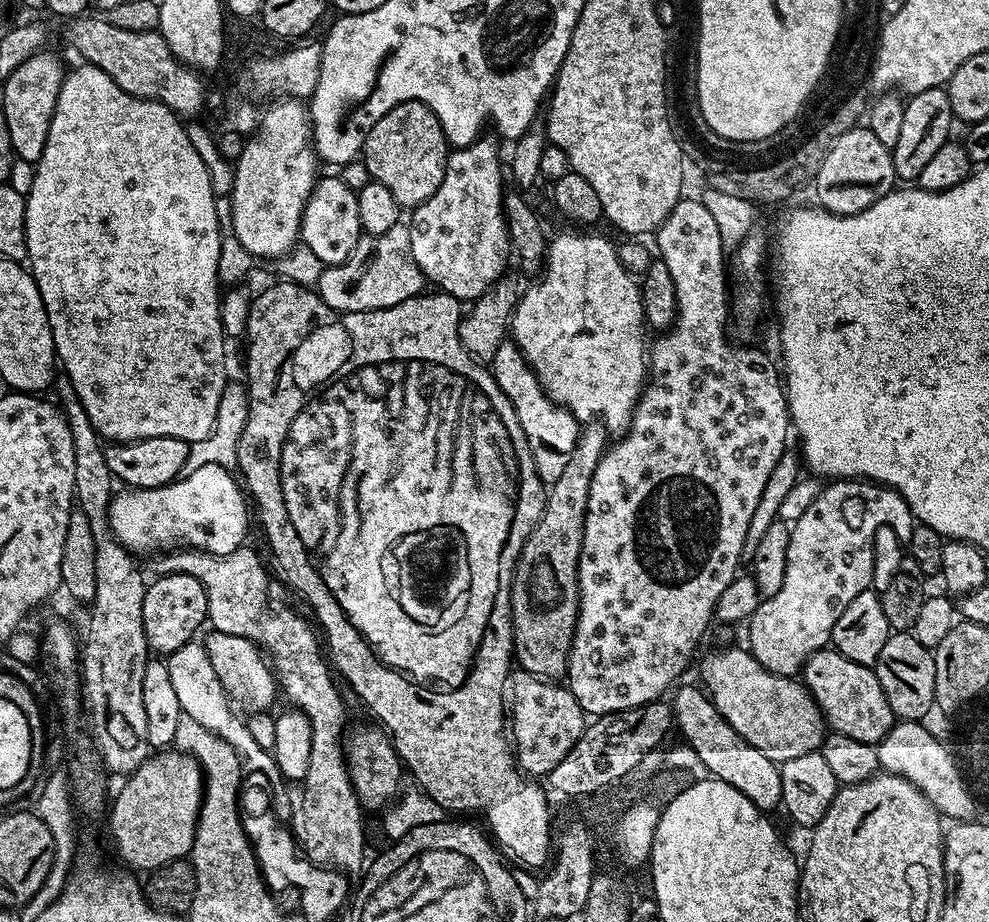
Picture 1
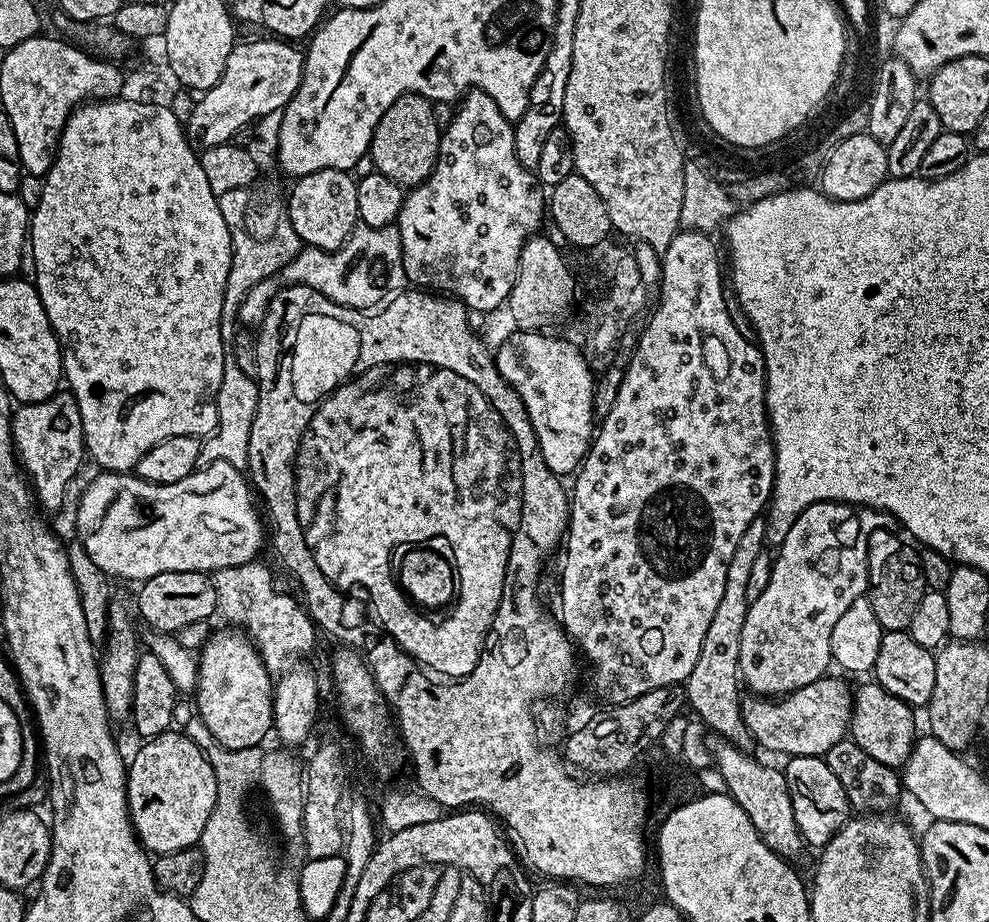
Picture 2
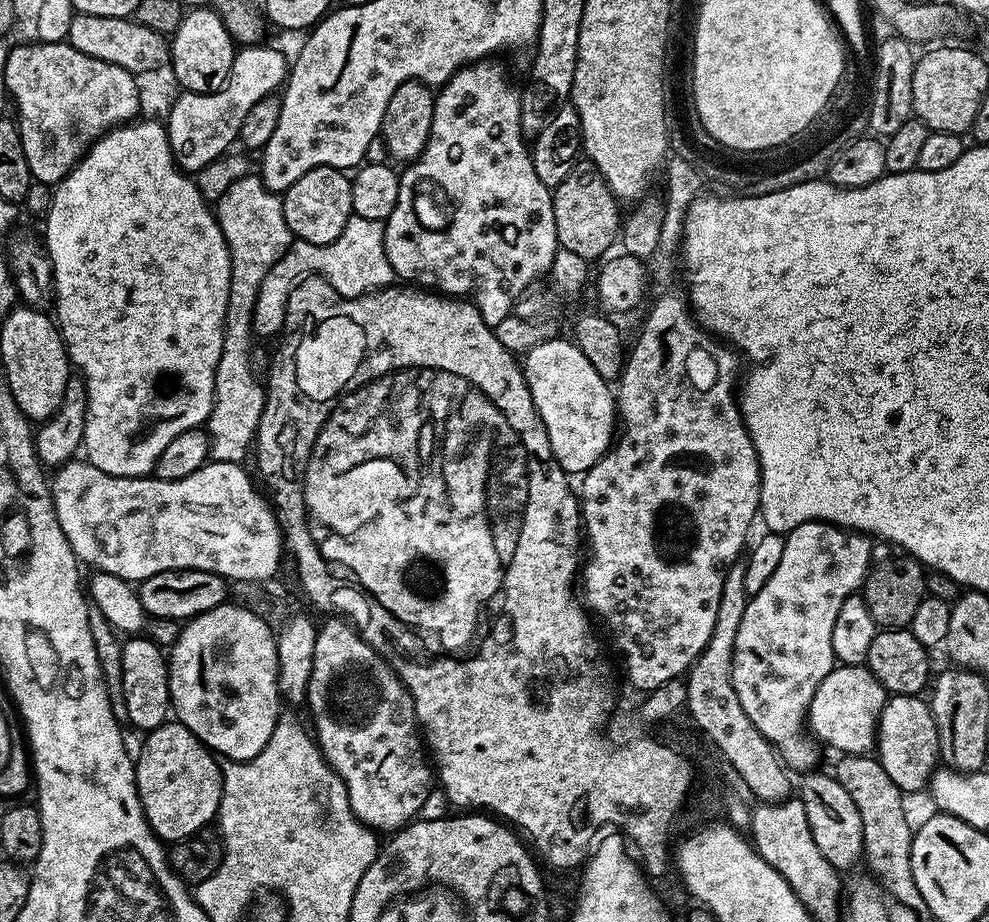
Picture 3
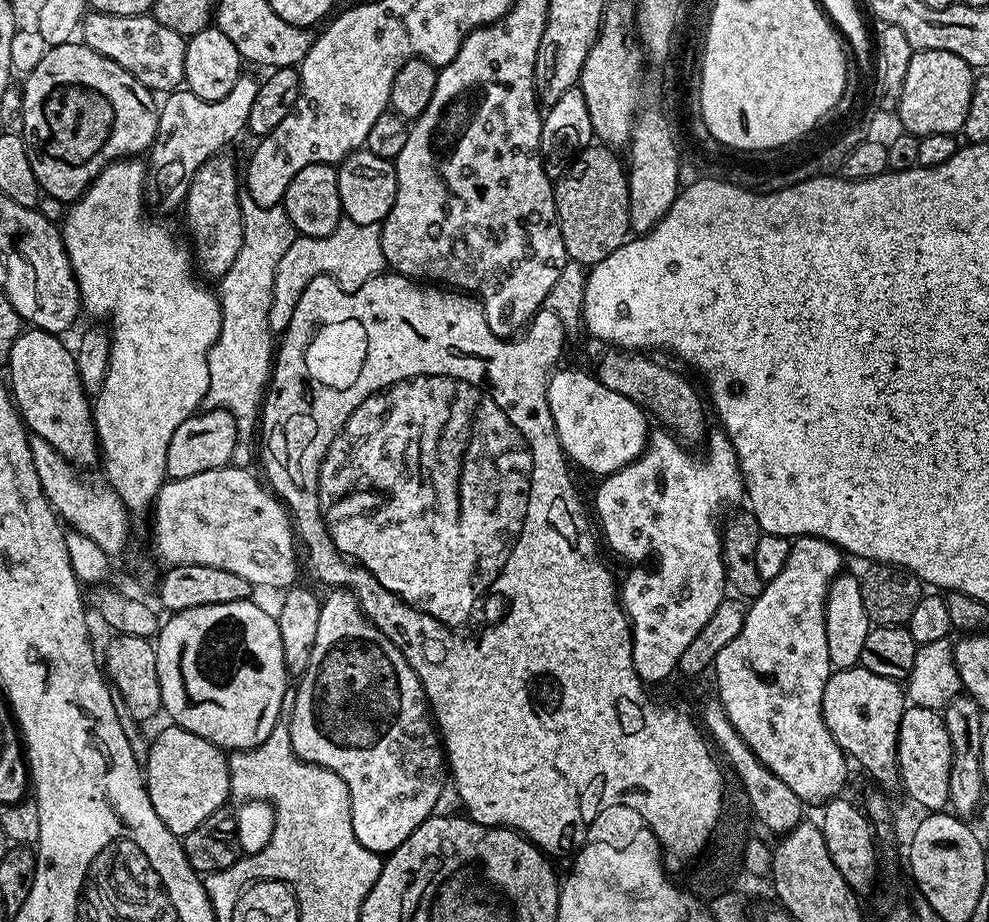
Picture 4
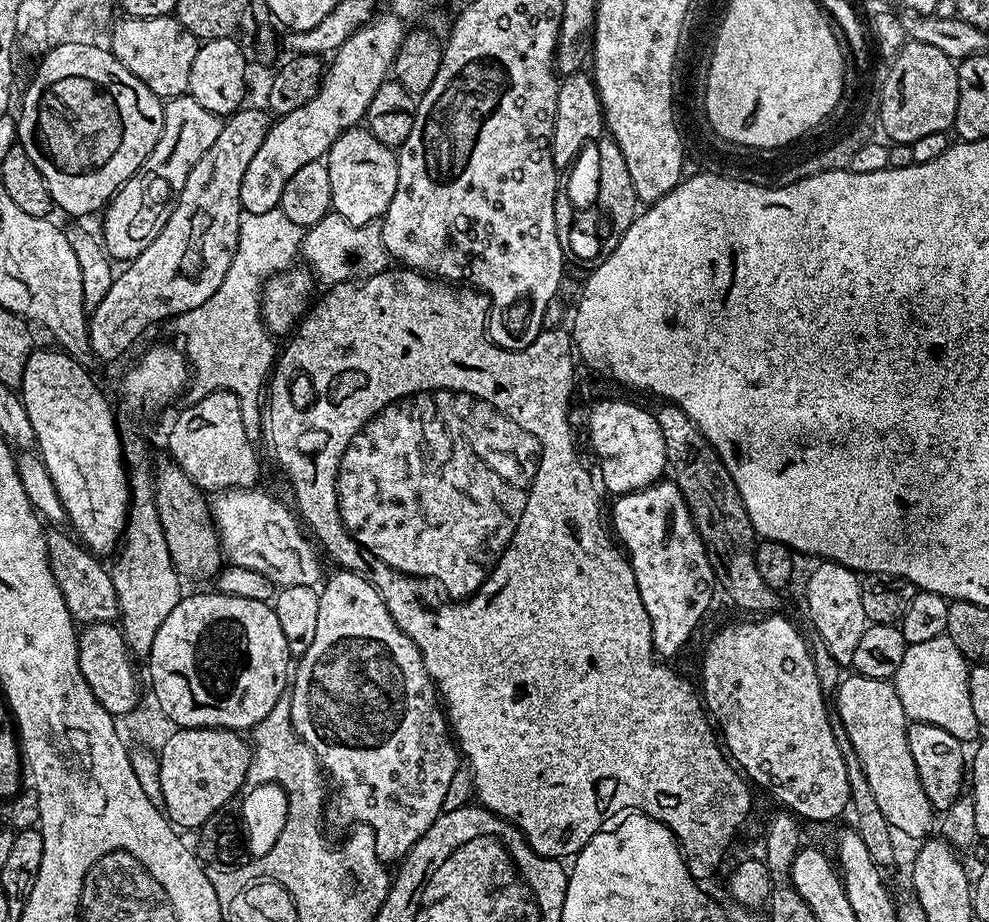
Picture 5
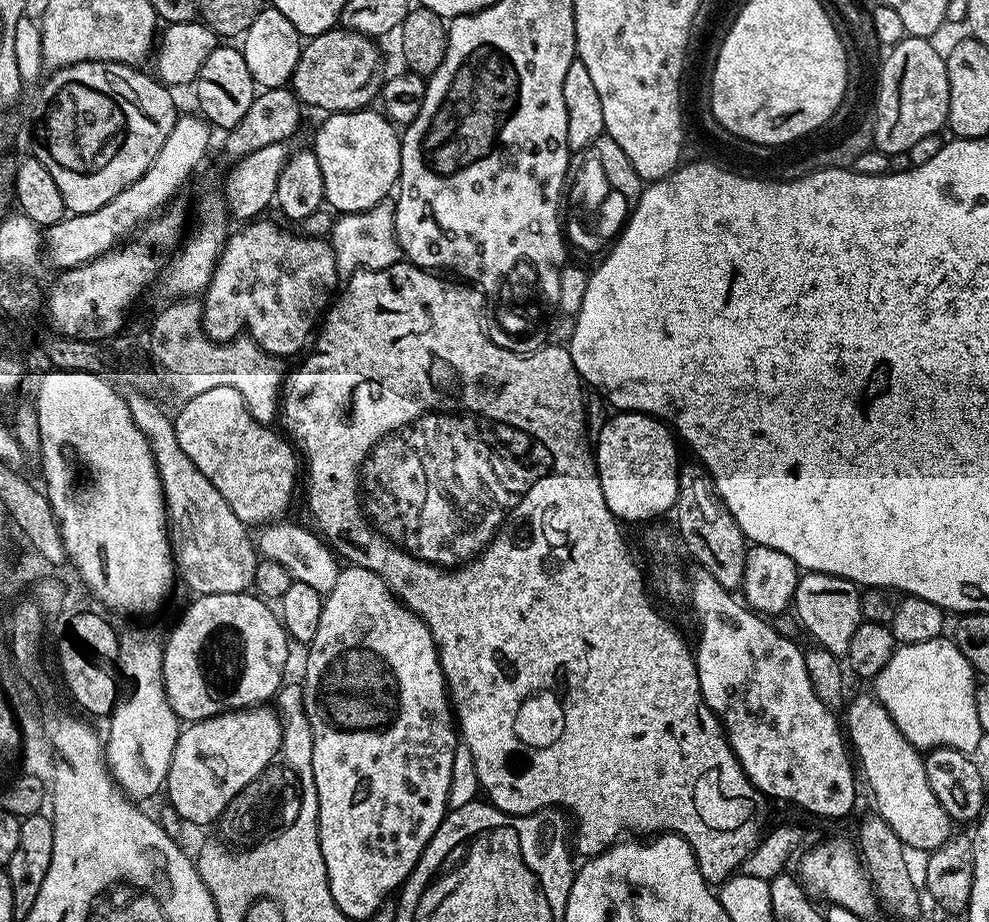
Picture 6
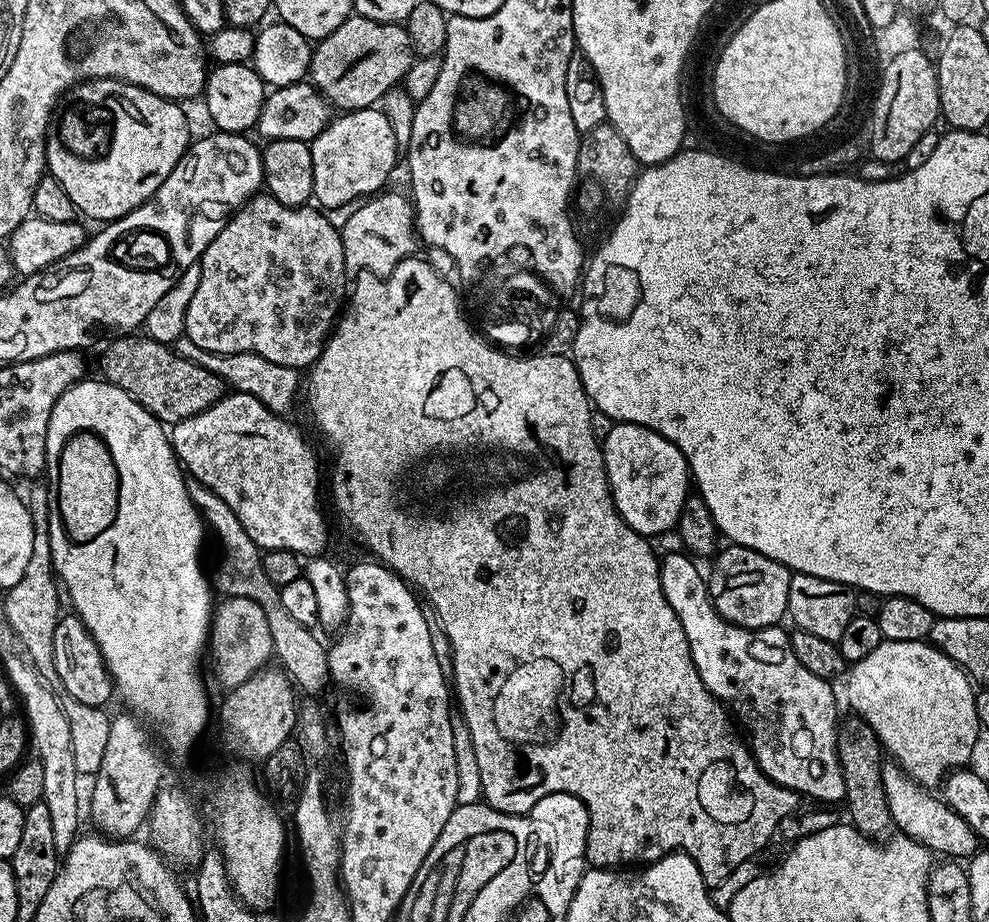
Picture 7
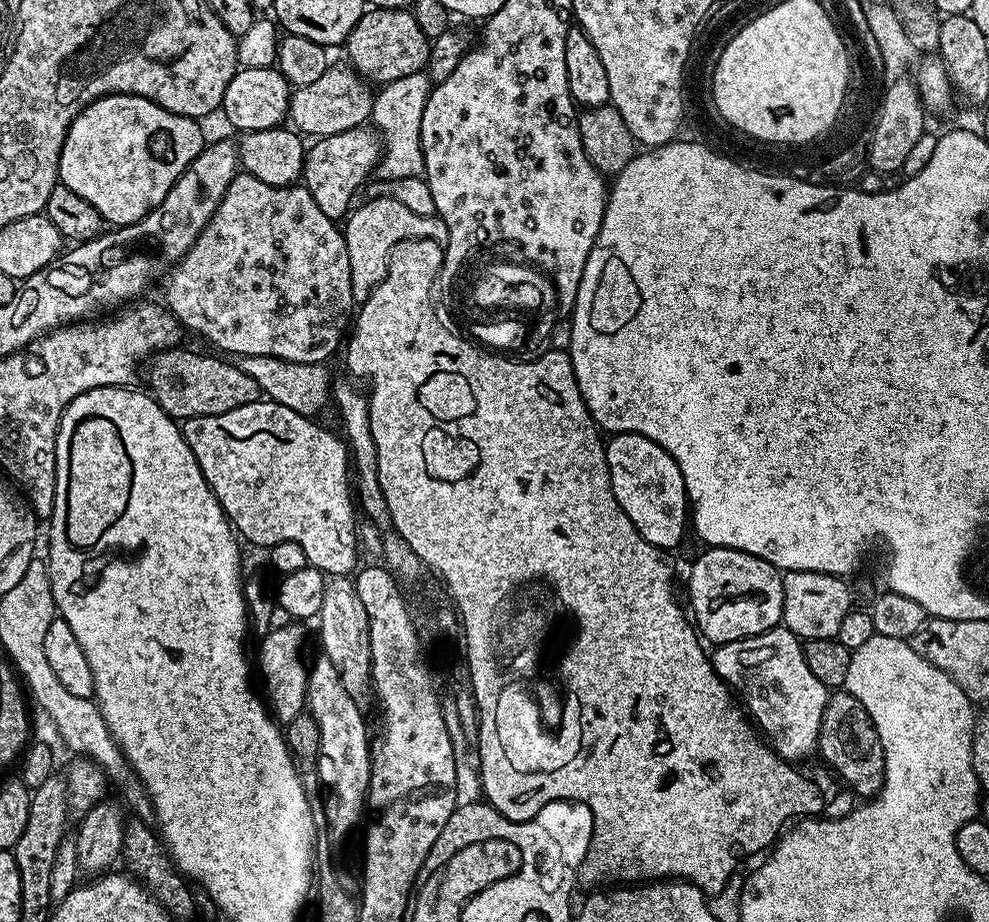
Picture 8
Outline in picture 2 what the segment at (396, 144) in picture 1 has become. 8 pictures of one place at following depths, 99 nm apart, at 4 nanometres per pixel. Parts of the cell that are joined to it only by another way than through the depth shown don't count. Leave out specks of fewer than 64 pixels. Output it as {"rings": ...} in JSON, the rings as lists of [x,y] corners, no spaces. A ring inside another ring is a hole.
{"rings":[[[417,92],[399,96],[394,106],[390,106],[390,110],[386,110],[382,118],[378,118],[378,126],[372,135],[370,154],[374,158],[376,171],[405,190],[421,184],[436,165],[442,124],[436,121],[436,112],[432,108],[435,108],[433,101],[418,95]]]}

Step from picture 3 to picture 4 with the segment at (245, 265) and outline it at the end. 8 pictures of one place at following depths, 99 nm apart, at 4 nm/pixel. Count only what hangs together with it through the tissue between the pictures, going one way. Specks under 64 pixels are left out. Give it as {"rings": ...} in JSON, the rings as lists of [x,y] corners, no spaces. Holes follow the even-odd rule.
{"rings":[[[246,194],[239,197],[239,203],[244,236],[233,265],[218,280],[220,333],[208,355],[210,386],[204,395],[203,407],[208,410],[225,408],[236,419],[236,445],[231,467],[248,468],[252,460],[252,443],[258,440],[262,401],[274,367],[274,334],[268,328],[274,274],[278,262],[282,262],[282,254],[290,250],[294,229],[283,207],[258,206],[258,202]]]}

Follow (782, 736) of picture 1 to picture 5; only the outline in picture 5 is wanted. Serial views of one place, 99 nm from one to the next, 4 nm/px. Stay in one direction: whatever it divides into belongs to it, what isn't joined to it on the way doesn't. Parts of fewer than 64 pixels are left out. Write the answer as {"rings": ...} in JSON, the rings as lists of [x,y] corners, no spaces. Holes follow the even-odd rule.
{"rings":[[[848,674],[836,692],[834,712],[840,715],[838,723],[846,726],[846,734],[850,734],[850,742],[854,742],[862,770],[866,770],[866,782],[870,782],[870,790],[882,814],[886,814],[888,825],[923,841],[931,828],[933,831],[934,809],[930,798],[926,798],[926,790],[922,790],[922,778],[918,778],[918,766],[914,766],[910,754],[910,721],[906,710],[902,710],[902,698],[898,698],[895,683]]]}

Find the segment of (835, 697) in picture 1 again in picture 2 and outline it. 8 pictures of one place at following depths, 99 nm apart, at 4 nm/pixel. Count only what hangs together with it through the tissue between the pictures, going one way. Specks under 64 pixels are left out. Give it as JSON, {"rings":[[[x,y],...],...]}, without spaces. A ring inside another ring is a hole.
{"rings":[[[875,682],[864,684],[860,689],[857,687],[854,692],[850,738],[858,746],[862,746],[862,750],[866,750],[870,758],[878,758],[878,762],[891,768],[903,769],[918,739],[916,720],[912,717],[912,712],[913,705],[902,702],[881,684]]]}

